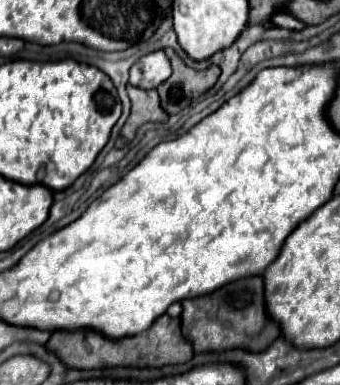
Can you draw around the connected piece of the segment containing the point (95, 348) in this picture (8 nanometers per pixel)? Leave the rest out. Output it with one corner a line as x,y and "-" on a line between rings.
160,315
148,331
138,333
134,337
122,337
122,339
108,339
98,331
92,329
76,329
76,331
56,331
48,347
58,353
58,357
68,367
78,369
96,369
96,367
114,367
114,365
132,365
132,367
160,367
168,363
184,363
192,357
192,343
184,339
180,329
180,319
170,315

